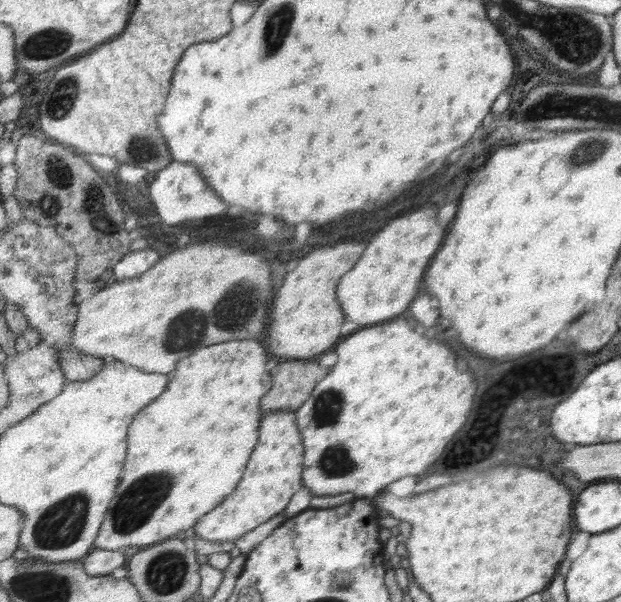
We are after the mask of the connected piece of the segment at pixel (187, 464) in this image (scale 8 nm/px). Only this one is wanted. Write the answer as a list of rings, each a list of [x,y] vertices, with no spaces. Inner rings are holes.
[[[233,340],[229,344],[213,344],[213,346],[205,346],[199,352],[191,354],[189,358],[181,360],[181,364],[177,364],[177,376],[169,382],[169,388],[165,390],[165,396],[159,396],[153,404],[149,404],[149,408],[145,408],[145,412],[141,412],[141,416],[137,416],[137,420],[133,419],[133,428],[128,428],[128,447],[129,460],[125,460],[125,480],[121,480],[120,486],[116,488],[114,497],[109,502],[107,513],[102,520],[100,531],[95,539],[95,546],[98,549],[105,550],[124,550],[121,546],[151,546],[155,542],[164,541],[165,538],[177,534],[179,530],[187,530],[209,512],[212,512],[223,500],[225,500],[240,483],[247,470],[247,460],[257,444],[259,438],[259,420],[263,418],[259,404],[261,398],[271,388],[271,378],[265,372],[265,364],[267,364],[267,352],[265,348],[257,342],[257,340]]]

